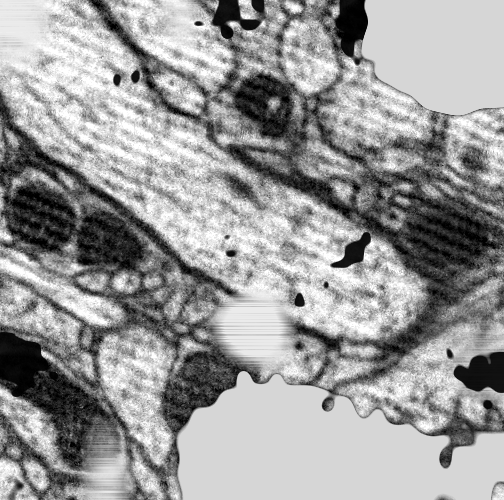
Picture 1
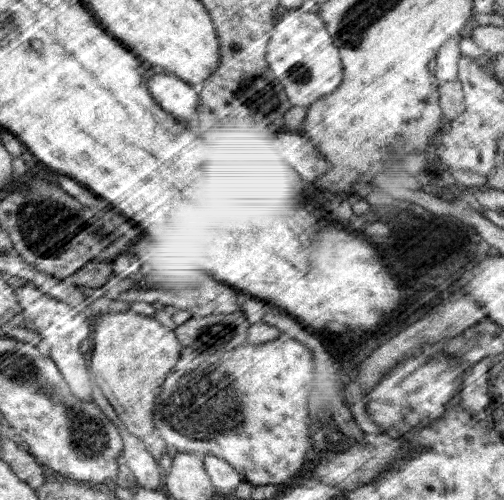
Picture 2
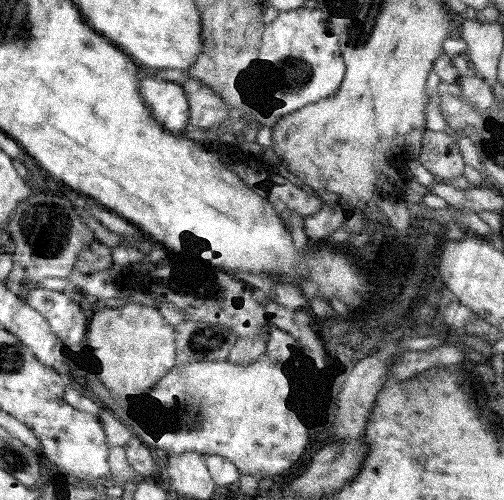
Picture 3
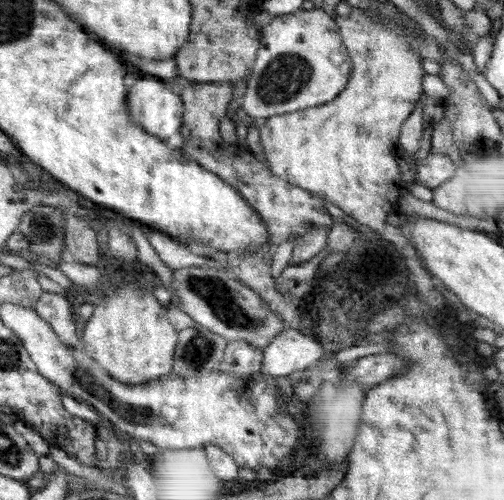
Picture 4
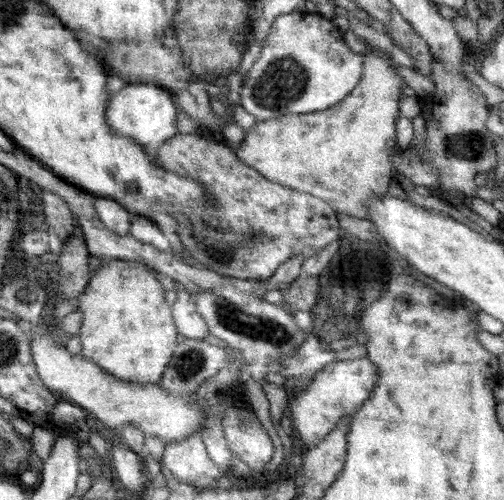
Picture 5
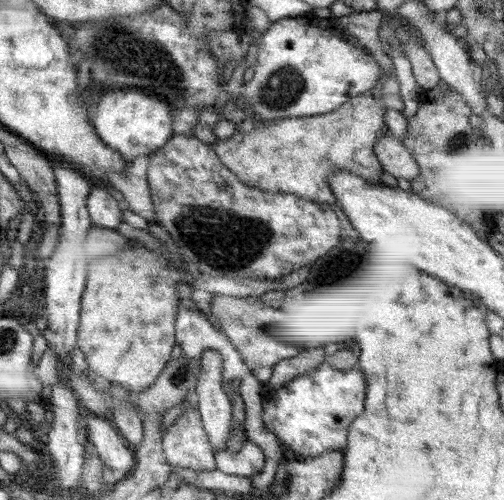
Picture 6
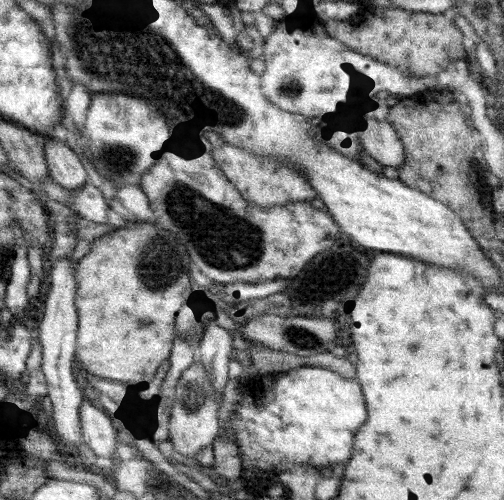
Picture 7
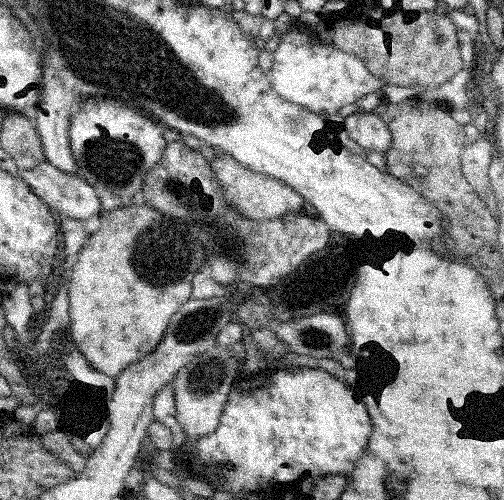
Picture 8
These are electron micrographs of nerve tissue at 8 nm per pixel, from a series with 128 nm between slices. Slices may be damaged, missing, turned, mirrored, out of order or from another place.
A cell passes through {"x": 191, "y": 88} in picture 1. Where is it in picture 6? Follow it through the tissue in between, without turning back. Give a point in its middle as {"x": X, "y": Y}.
{"x": 135, "y": 124}

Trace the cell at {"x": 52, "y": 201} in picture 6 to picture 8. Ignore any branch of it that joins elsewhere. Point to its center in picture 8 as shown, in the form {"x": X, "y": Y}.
{"x": 19, "y": 138}

